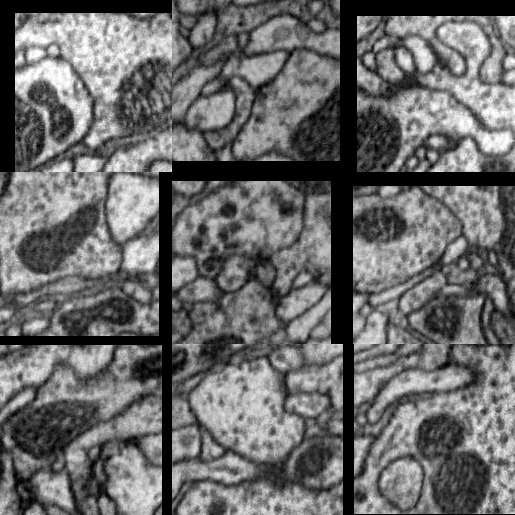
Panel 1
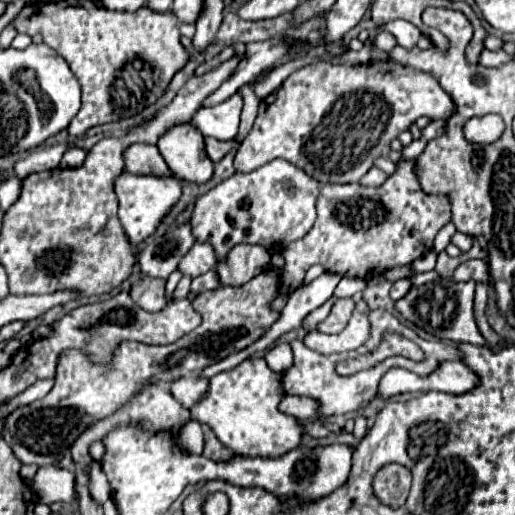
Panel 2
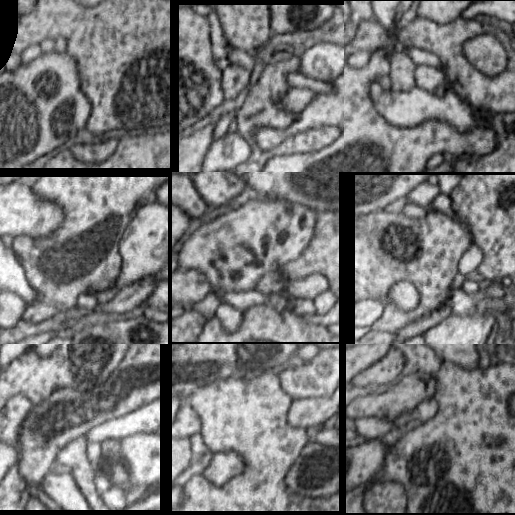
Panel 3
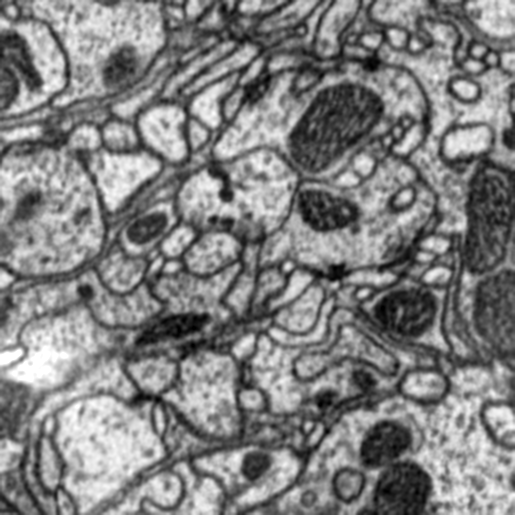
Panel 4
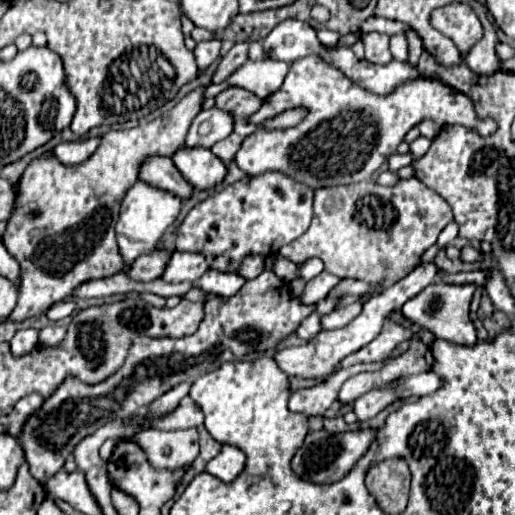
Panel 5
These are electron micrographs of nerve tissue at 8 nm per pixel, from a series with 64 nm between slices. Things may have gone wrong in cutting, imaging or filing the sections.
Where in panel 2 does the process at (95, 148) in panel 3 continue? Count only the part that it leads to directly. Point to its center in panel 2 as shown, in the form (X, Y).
(75, 157)

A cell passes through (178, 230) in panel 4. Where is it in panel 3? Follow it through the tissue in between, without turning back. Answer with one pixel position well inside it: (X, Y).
(182, 289)

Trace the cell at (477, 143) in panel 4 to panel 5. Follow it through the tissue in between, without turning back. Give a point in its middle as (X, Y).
(349, 134)

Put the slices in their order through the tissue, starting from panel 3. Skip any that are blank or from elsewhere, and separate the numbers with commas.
3, 5, 1, 2, 4

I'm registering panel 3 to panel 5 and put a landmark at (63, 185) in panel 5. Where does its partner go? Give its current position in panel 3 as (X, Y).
(73, 195)

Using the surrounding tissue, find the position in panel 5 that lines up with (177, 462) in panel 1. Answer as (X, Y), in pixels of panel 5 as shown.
(177, 461)

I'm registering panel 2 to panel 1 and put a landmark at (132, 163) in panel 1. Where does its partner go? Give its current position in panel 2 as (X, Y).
(117, 151)

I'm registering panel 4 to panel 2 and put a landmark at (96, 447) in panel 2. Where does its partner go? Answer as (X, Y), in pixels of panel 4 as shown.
(56, 424)

